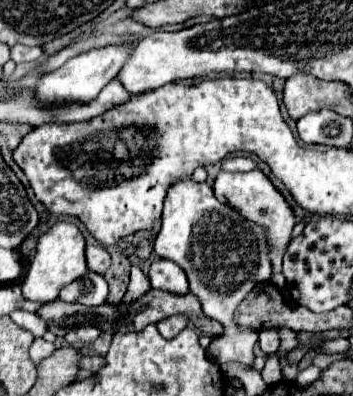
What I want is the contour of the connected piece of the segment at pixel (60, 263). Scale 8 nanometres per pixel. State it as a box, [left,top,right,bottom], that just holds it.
[22,222,88,302]

